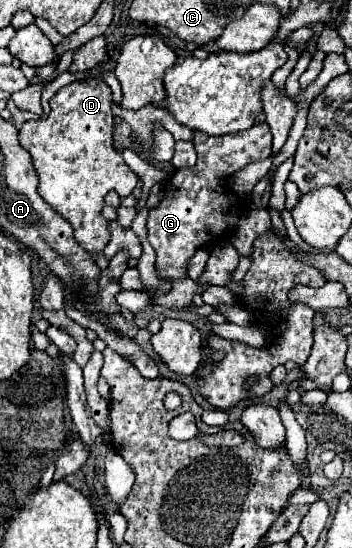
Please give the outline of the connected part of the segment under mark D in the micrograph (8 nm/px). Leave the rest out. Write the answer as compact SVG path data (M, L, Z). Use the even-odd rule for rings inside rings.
M84 79L74 81L66 87L62 87L52 97L52 111L42 121L26 121L20 129L20 145L32 155L36 173L40 177L40 197L54 207L72 227L74 227L74 239L90 253L102 251L104 245L110 239L108 233L108 221L102 219L102 201L104 195L114 189L120 197L126 197L132 193L132 189L138 183L138 175L124 163L122 153L114 149L114 115L112 115L112 91L110 87L100 79Z

